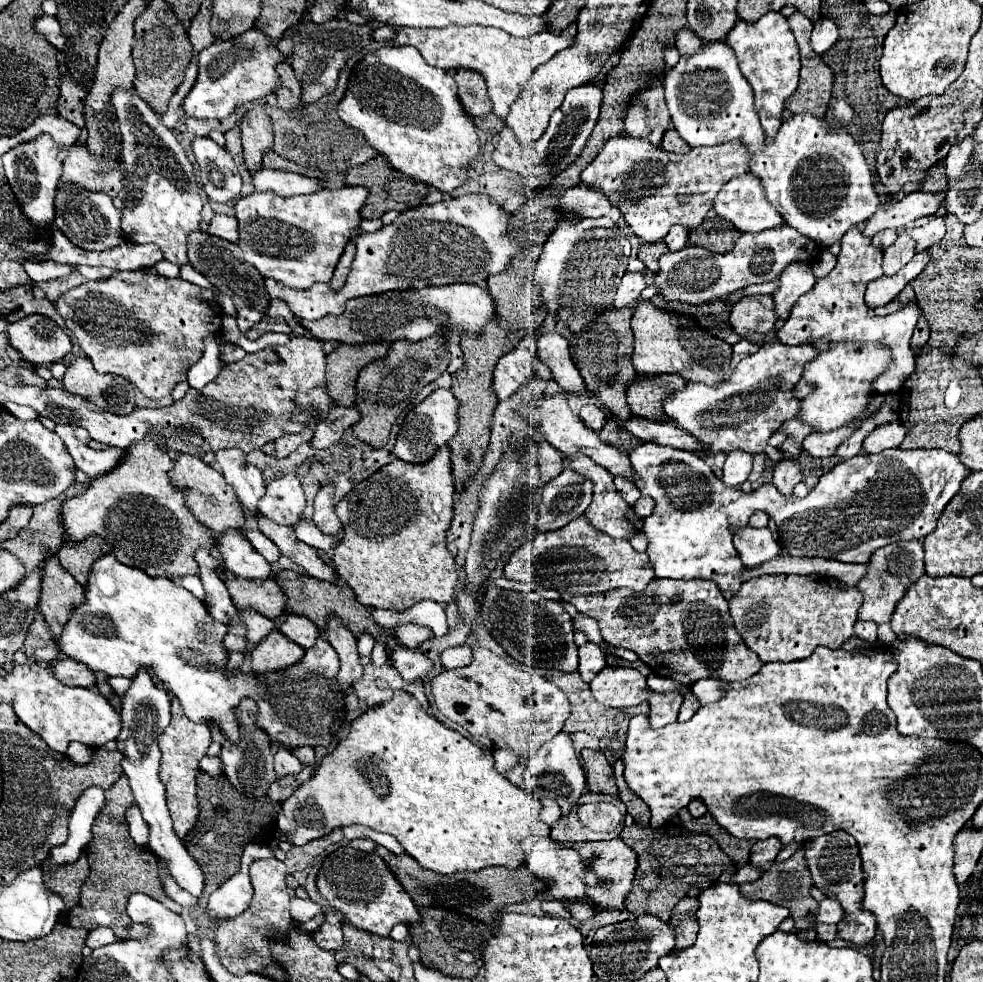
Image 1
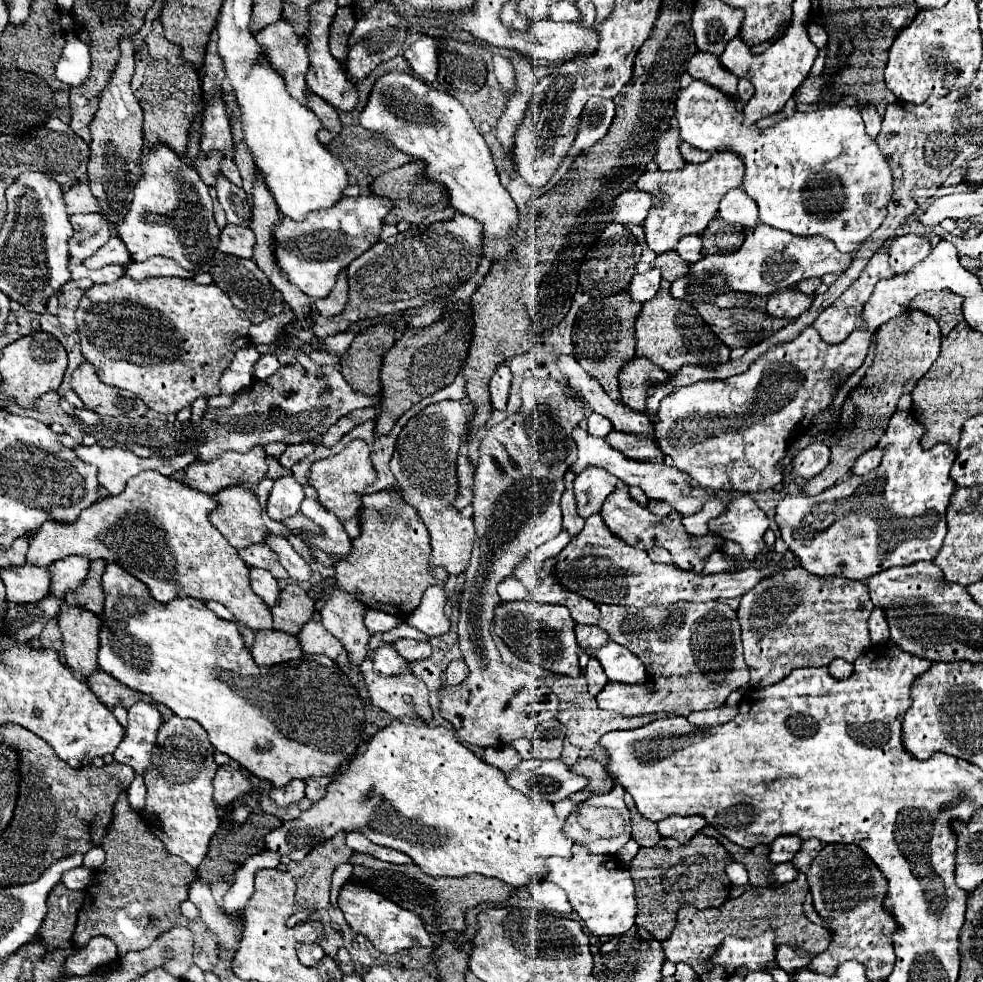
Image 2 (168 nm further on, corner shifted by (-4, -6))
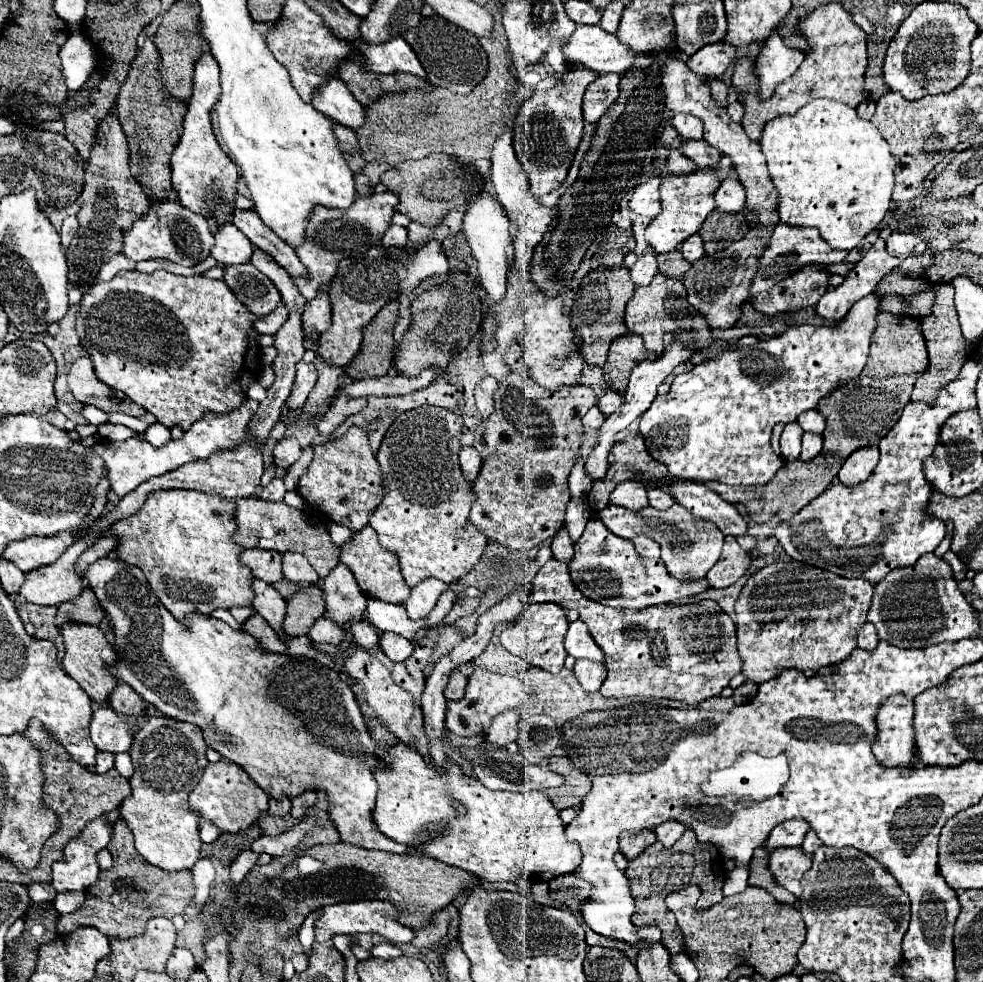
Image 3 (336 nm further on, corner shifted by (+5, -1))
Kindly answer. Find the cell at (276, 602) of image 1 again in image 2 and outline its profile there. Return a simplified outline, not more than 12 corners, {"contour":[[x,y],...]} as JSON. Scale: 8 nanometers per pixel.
{"contour":[[297,584],[271,608],[275,630],[297,634],[313,616],[313,600]]}

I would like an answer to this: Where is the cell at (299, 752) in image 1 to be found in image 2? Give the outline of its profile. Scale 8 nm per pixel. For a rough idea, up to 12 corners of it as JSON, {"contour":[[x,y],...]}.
{"contour":[[315,776],[305,782],[307,798],[317,802],[325,796],[329,776]]}

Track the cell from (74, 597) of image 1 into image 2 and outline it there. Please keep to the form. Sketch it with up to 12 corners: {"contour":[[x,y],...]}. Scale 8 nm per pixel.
{"contour":[[61,602],[57,622],[67,664],[97,670],[101,618]]}

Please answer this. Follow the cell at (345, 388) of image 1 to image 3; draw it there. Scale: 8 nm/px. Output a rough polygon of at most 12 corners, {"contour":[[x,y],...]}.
{"contour":[[398,299],[364,329],[346,365],[356,379],[388,373],[396,343]]}

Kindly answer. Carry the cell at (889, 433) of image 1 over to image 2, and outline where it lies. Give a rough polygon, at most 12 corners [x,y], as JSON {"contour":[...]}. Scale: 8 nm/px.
{"contour":[[875,446],[861,454],[853,466],[855,474],[867,474],[881,464],[885,450]]}

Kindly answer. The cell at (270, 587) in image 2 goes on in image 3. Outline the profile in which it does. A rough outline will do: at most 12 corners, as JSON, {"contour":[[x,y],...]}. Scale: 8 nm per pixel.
{"contour":[[260,579],[252,583],[252,607],[268,621],[282,641],[286,601],[272,585]]}

